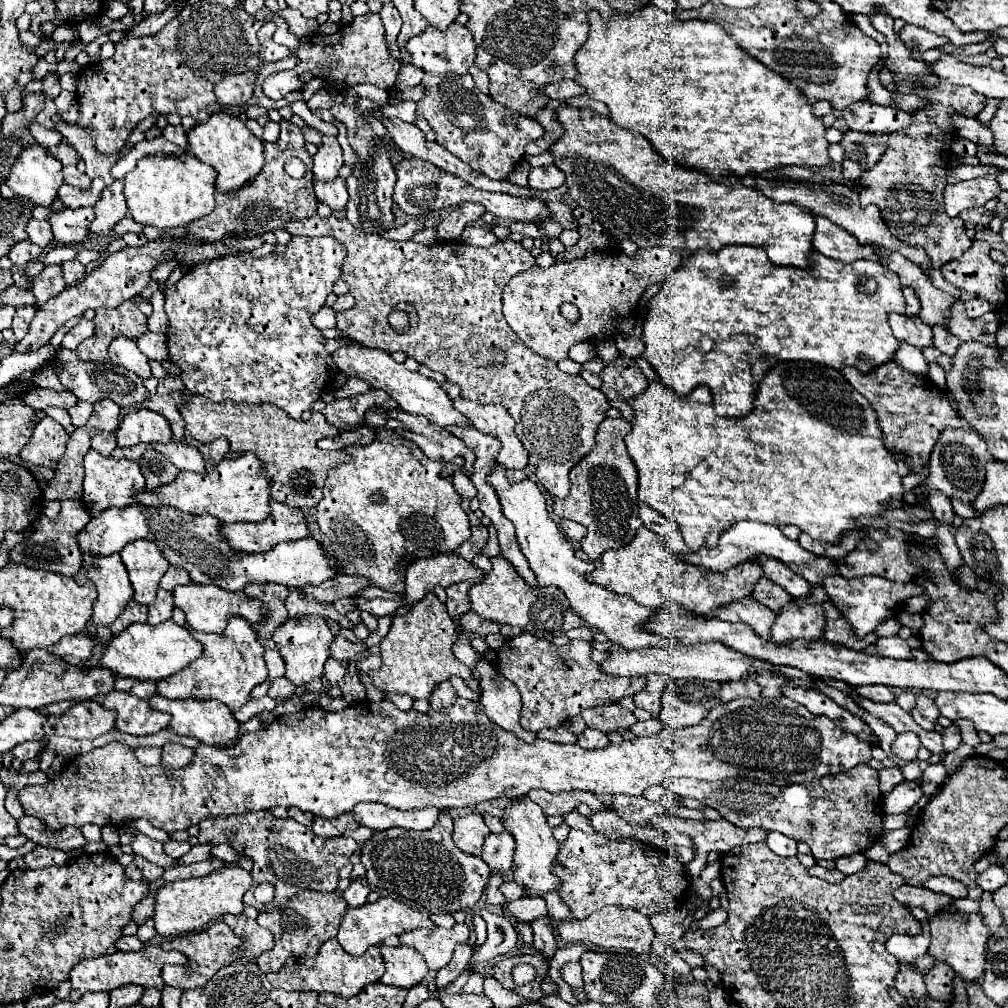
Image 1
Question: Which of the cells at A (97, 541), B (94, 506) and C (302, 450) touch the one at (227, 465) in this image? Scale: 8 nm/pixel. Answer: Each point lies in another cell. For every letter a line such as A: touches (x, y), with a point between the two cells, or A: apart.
A: touches (183, 510)
B: touches (138, 495)
C: touches (260, 461)

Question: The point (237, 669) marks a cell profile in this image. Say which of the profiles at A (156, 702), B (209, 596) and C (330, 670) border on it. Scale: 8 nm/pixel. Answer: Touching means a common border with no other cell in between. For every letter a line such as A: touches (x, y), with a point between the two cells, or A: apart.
A: touches (196, 699)
B: touches (225, 625)
C: apart

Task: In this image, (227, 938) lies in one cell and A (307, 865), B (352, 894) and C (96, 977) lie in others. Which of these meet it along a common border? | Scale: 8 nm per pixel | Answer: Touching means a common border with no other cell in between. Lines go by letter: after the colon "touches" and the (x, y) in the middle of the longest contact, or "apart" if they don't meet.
A: apart
B: apart
C: touches (173, 965)

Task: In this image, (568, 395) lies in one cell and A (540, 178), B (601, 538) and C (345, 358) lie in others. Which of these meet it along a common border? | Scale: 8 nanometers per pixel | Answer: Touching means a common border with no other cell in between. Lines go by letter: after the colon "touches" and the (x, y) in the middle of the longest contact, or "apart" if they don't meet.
A: apart
B: touches (579, 460)
C: touches (376, 347)

